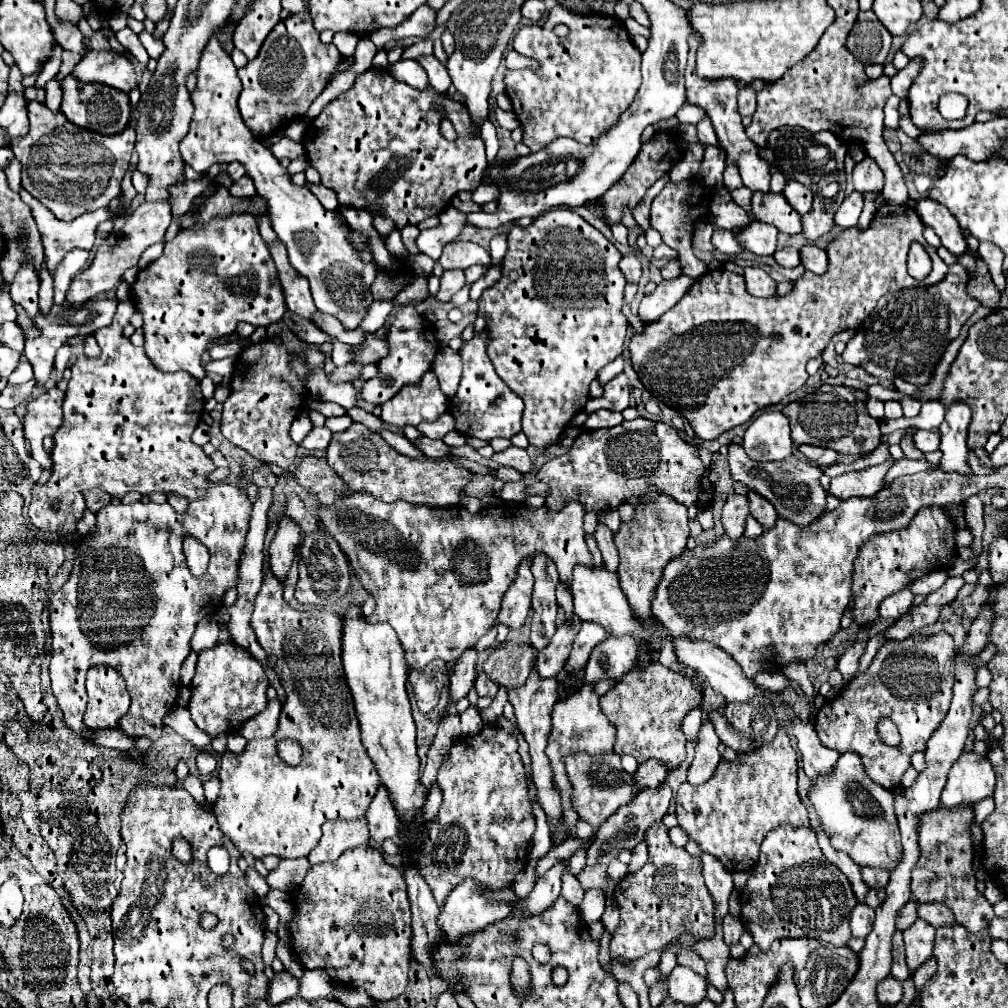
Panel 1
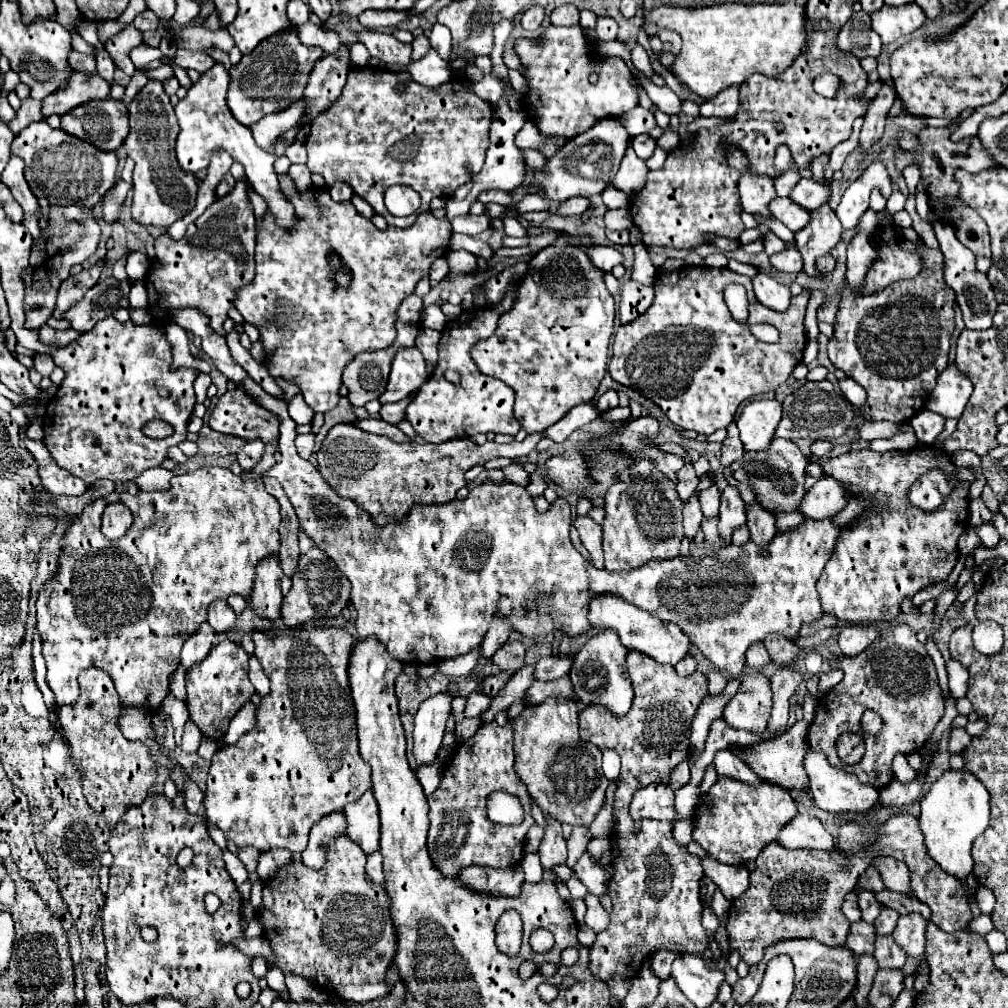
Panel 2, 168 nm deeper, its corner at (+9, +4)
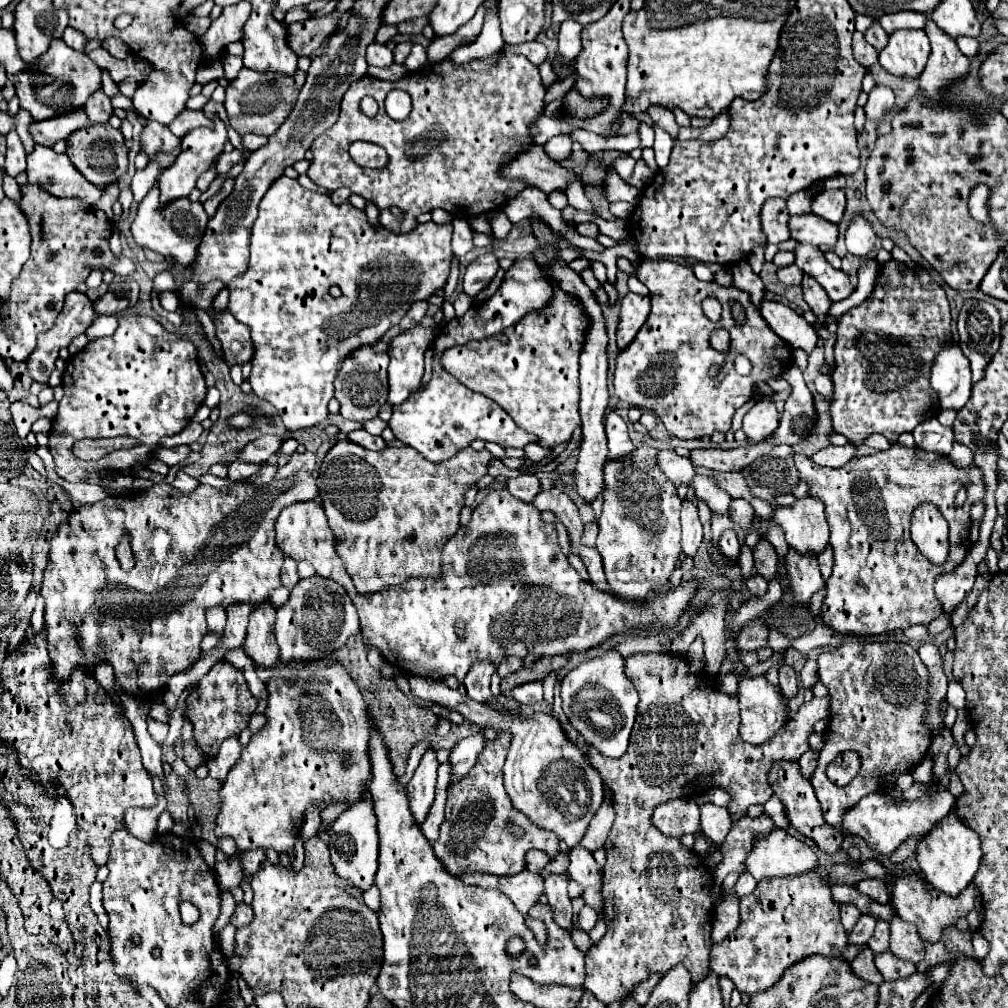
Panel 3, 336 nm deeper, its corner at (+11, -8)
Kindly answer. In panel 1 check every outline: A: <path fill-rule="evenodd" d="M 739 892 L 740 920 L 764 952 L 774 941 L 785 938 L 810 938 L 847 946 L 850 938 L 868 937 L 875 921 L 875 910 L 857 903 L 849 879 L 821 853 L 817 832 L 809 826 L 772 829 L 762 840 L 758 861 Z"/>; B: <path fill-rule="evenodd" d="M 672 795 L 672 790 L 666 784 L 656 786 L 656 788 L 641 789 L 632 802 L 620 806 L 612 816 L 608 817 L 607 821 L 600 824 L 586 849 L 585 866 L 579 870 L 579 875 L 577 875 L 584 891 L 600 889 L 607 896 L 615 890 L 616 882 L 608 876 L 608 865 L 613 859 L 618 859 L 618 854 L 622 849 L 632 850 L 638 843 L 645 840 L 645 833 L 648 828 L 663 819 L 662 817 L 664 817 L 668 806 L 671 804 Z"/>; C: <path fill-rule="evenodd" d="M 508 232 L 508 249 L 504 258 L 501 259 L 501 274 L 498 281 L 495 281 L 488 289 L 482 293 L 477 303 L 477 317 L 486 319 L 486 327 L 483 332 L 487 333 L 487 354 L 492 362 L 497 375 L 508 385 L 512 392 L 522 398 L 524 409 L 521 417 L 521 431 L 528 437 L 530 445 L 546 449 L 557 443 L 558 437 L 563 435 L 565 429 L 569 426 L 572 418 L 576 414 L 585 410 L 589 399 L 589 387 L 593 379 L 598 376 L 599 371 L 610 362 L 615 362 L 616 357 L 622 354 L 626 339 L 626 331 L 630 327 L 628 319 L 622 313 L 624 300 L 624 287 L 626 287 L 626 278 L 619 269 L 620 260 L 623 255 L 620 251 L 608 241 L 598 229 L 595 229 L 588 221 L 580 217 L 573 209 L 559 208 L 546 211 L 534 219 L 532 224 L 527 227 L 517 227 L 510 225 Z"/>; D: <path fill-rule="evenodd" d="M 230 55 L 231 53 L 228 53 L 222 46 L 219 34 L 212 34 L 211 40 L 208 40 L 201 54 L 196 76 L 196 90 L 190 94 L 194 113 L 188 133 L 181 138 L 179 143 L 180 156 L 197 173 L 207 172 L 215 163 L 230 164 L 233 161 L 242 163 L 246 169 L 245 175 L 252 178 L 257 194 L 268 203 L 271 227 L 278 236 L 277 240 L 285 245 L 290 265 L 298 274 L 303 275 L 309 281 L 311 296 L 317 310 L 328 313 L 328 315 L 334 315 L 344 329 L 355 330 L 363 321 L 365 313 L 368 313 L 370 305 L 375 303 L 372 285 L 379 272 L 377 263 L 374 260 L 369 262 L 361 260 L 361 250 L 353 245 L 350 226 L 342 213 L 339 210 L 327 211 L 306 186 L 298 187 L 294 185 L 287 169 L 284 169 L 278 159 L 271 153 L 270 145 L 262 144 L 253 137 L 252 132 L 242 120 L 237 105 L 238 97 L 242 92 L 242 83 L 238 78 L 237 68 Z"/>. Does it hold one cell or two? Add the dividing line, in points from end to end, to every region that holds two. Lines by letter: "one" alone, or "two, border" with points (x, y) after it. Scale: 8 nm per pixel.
A: two, border (857, 903), (851, 910), (848, 918), (851, 937)
B: one
C: one
D: one

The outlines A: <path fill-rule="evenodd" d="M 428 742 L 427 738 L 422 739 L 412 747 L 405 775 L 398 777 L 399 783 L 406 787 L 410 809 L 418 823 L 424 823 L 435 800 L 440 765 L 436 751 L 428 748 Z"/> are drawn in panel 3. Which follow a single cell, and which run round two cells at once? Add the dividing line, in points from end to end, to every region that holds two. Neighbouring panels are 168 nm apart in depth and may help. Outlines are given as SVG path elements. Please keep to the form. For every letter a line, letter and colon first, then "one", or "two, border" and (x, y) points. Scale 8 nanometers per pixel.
A: two, border (428, 749), (421, 755), (406, 786)

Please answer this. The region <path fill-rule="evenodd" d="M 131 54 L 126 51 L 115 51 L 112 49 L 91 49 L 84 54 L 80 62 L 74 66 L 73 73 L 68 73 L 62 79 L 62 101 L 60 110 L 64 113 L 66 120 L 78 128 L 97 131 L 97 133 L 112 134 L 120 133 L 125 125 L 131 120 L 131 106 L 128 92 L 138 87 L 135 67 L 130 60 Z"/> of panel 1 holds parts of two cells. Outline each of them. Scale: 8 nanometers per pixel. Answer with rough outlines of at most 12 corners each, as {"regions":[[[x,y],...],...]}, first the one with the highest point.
{"regions":[[[91,49],[74,66],[78,83],[128,93],[138,87],[131,54]],[[62,79],[60,110],[78,128],[120,133],[131,120],[128,94]]]}

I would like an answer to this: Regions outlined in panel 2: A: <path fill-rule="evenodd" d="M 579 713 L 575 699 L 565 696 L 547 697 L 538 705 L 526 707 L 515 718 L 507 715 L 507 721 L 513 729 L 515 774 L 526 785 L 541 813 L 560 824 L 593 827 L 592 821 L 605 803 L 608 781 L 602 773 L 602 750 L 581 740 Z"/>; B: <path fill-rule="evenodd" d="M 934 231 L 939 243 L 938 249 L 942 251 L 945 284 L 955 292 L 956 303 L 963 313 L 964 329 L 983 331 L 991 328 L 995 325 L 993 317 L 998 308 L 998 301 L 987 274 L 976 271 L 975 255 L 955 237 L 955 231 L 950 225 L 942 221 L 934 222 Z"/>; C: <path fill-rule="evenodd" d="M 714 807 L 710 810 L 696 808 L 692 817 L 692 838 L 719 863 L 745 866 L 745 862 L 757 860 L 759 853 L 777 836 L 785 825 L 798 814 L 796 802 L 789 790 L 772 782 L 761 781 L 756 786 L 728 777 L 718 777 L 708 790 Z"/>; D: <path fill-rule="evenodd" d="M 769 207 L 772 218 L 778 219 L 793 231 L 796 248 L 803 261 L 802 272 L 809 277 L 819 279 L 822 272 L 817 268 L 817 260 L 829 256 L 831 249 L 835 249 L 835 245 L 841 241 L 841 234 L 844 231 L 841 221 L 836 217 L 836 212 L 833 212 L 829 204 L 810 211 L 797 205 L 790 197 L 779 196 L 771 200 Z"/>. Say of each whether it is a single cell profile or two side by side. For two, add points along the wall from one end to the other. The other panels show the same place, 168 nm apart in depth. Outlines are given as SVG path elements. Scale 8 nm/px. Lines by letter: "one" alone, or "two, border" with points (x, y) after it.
A: one
B: one
C: one
D: two, border (811, 211), (806, 225), (793, 233)

